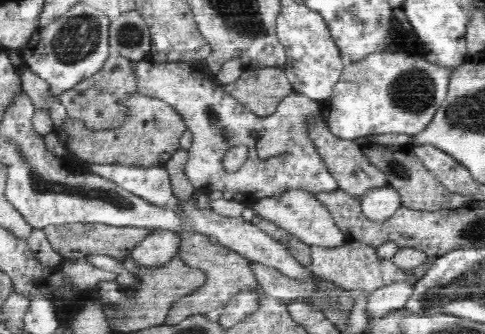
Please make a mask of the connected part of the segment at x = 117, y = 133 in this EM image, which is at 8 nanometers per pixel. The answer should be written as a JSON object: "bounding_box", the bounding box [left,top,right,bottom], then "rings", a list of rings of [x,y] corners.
{"bounding_box":[52,93,187,167],"rings":[[[138,93],[126,99],[126,110],[128,115],[122,127],[94,131],[86,129],[81,121],[68,116],[64,129],[58,131],[53,128],[52,132],[60,138],[62,144],[68,145],[82,163],[139,164],[142,167],[159,164],[160,167],[165,167],[173,153],[181,149],[182,133],[187,129],[180,114],[164,100]]]}

